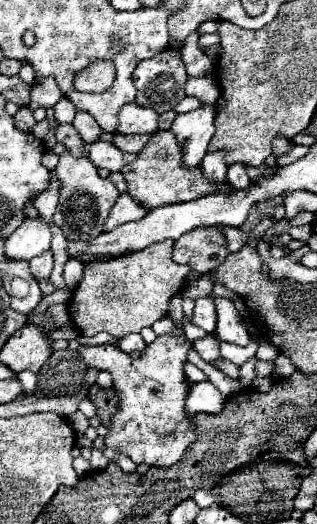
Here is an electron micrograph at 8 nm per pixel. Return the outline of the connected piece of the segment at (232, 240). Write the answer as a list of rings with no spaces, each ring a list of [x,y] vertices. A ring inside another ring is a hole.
[[[219,226],[219,230],[223,230],[223,234],[225,234],[225,238],[227,238],[227,248],[229,248],[231,252],[241,250],[241,248],[247,244],[247,240],[249,240],[249,232],[243,232],[241,228]]]

